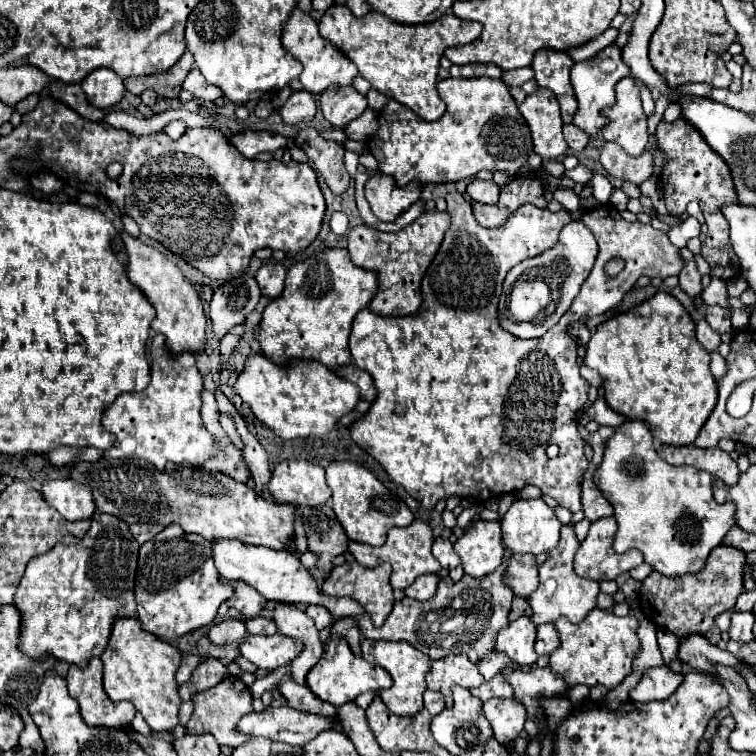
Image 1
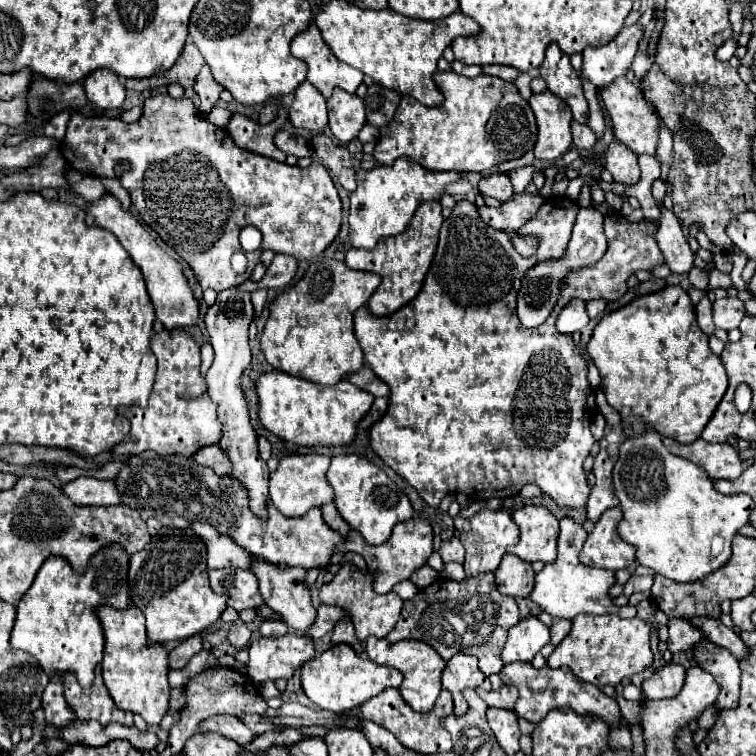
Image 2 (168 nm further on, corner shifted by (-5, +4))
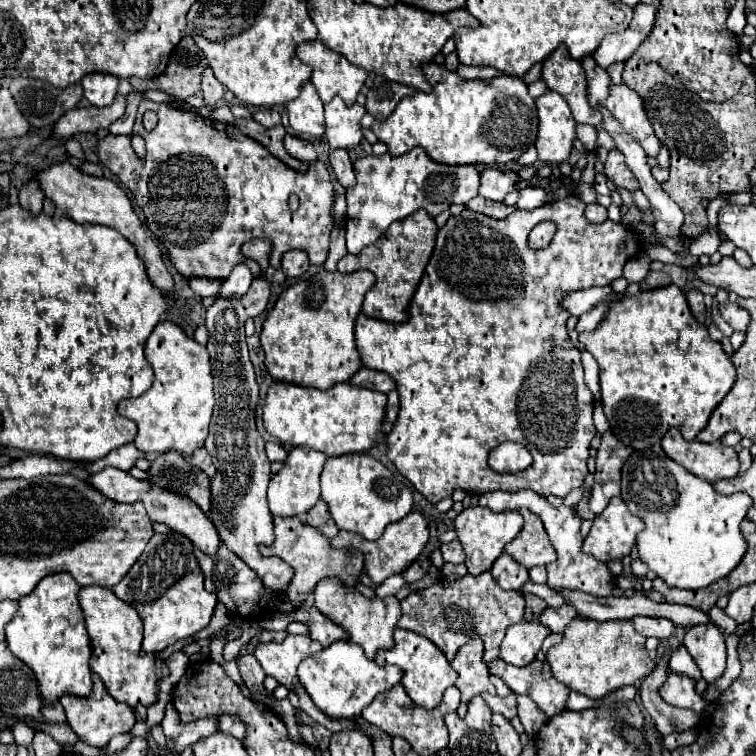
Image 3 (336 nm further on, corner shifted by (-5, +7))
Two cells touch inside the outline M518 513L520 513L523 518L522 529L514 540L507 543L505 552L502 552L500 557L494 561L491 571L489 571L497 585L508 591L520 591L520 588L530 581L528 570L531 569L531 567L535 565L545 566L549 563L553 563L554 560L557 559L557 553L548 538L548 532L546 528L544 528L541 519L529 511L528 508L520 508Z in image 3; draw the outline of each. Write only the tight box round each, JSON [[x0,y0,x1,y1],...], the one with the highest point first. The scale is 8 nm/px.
[[505,508,557,569],[489,552,530,591]]

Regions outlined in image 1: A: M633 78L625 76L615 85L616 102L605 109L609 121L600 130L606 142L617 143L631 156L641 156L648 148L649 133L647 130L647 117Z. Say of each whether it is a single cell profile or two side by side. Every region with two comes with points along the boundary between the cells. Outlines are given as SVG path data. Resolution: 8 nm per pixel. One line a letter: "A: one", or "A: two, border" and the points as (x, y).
A: one

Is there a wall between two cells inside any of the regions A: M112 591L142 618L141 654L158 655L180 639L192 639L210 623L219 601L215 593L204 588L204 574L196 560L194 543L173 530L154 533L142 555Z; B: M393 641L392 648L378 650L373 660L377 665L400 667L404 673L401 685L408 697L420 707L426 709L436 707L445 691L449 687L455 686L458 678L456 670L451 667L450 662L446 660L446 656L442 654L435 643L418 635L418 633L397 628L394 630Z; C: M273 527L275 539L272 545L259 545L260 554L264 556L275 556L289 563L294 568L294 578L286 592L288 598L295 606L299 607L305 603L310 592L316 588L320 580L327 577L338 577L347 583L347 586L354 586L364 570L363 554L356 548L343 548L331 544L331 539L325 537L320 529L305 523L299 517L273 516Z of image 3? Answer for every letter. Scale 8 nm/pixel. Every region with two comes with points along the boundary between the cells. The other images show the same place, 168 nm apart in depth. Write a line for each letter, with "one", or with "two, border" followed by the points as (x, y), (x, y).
A: one
B: one
C: one

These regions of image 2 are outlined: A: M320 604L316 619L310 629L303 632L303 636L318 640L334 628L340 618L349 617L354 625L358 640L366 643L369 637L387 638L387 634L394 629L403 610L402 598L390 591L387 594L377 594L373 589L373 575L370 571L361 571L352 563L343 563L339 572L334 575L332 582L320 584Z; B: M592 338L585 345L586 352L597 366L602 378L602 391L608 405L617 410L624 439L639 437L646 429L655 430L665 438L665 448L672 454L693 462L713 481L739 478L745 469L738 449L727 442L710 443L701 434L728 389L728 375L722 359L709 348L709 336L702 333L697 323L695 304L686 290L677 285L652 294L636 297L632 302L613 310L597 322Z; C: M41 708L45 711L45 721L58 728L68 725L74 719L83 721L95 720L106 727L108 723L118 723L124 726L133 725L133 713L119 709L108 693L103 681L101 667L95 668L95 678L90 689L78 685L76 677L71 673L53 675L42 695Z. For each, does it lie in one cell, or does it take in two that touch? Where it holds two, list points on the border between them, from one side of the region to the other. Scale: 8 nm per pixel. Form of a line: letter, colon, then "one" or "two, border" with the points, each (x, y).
A: two, border (322, 604), (336, 605), (349, 616)
B: two, border (700, 437), (689, 443), (682, 443), (674, 438), (665, 438)
C: two, border (61, 675), (63, 697), (77, 718)

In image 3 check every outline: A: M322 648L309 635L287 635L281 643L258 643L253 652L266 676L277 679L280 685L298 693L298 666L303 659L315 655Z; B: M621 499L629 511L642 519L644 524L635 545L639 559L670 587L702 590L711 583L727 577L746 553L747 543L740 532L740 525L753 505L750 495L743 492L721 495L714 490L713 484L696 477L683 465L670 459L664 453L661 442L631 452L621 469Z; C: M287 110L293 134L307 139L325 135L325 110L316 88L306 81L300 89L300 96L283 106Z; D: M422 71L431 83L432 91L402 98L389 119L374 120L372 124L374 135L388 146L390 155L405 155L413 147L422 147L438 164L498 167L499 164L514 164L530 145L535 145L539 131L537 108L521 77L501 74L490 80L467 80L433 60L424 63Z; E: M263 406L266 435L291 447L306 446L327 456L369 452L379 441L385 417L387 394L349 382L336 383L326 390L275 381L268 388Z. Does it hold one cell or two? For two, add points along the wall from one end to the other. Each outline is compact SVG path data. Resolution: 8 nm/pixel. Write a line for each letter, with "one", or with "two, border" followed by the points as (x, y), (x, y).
A: one
B: one
C: one
D: one
E: one

